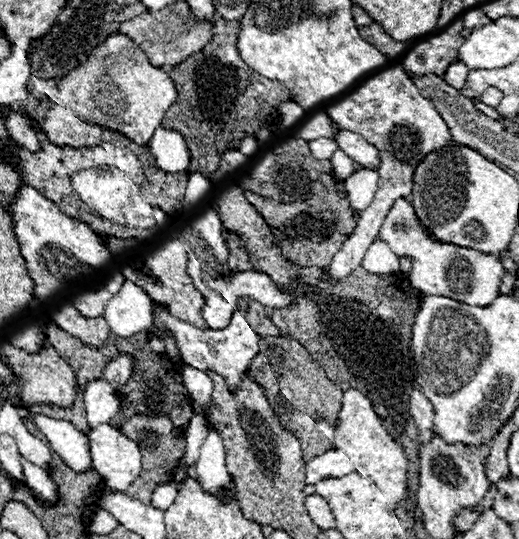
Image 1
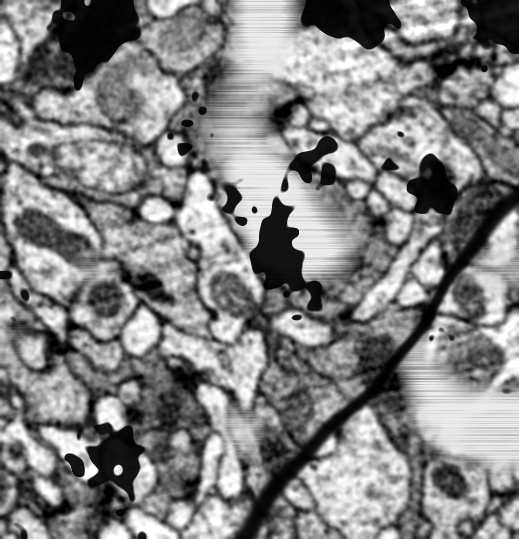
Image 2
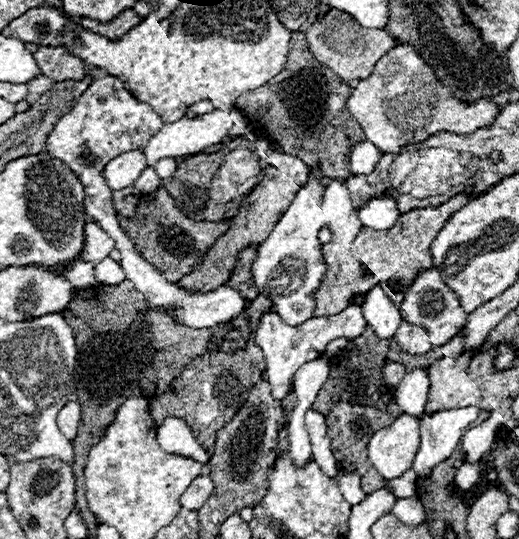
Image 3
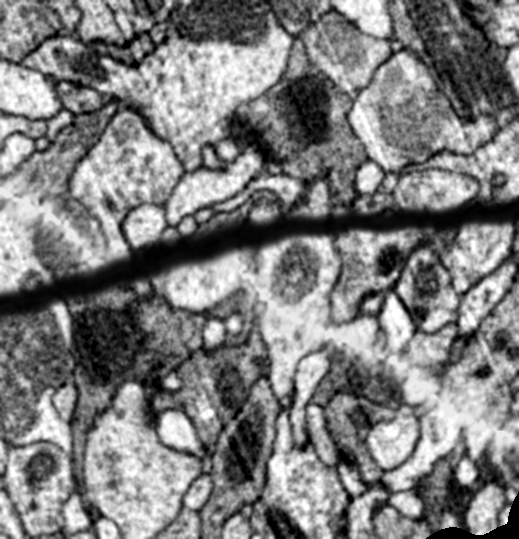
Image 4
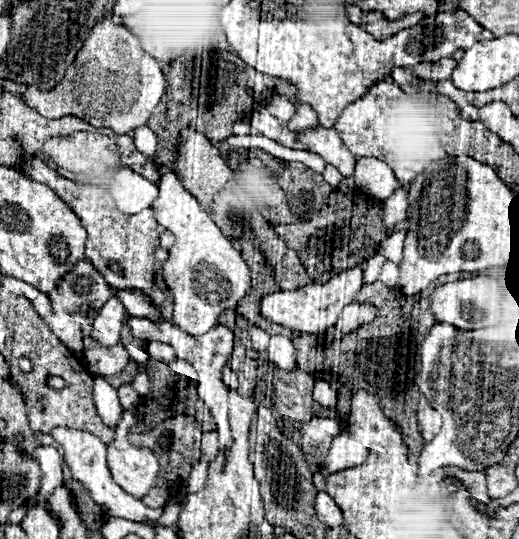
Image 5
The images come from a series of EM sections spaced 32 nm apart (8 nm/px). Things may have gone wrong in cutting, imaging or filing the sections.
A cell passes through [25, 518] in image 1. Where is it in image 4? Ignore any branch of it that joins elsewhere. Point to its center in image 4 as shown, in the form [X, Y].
[481, 514]

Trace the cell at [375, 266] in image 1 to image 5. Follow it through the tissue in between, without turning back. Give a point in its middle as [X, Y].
[389, 274]

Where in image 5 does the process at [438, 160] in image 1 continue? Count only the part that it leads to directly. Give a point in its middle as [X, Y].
[461, 217]

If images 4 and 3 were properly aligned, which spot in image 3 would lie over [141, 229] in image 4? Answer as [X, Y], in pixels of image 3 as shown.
[119, 176]

